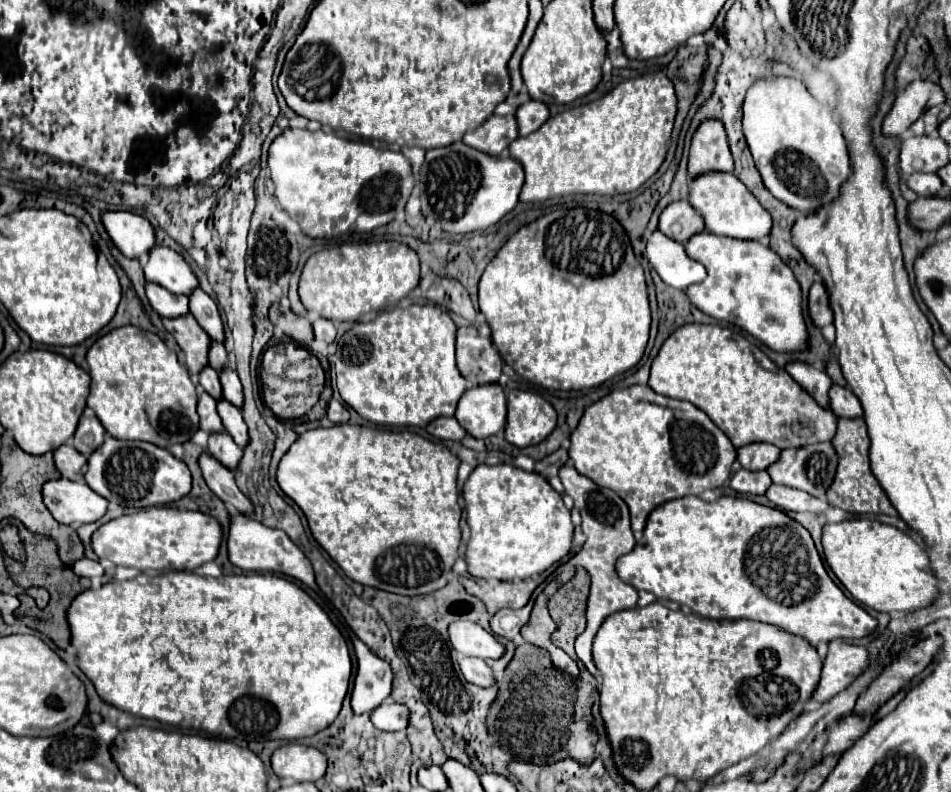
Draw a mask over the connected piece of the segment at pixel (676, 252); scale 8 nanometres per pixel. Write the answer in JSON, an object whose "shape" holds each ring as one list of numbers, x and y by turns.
{"shape":[[654,231,648,239,646,255,660,279,674,289,686,291,690,285,700,283,706,277,706,269,688,257,684,245,660,231]]}

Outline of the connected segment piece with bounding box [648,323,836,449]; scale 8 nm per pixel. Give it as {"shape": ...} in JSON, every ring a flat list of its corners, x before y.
{"shape":[[686,323,678,327,664,341,662,349,652,361,648,385,660,395,694,403,728,435,736,449,754,441,766,441,778,449,804,447,810,443,832,441,836,433,832,411,822,409,784,369,778,369,756,345,728,327,704,323]]}

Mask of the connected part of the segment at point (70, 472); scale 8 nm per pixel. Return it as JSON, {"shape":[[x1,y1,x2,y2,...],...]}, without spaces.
{"shape":[[68,445,58,447,54,451,54,461,64,479,84,481,84,469,86,469,88,459,82,453,78,453,74,447,68,447]]}

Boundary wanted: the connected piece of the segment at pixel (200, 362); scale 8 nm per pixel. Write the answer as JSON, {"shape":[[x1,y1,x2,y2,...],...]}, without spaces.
{"shape":[[192,315,186,317,178,317,176,321,168,321,162,319,164,327,174,335,176,343,180,345,180,349,186,355,186,367,192,375,196,375,194,379,198,381,200,371,208,365,208,351,210,351,210,337,206,335,206,331,202,331,202,327,198,325,198,321,194,321]]}

